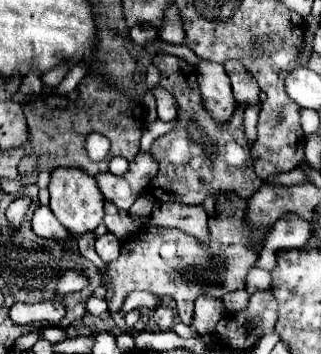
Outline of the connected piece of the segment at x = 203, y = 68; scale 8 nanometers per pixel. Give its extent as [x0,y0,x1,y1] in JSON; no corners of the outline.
[196,61,234,123]

